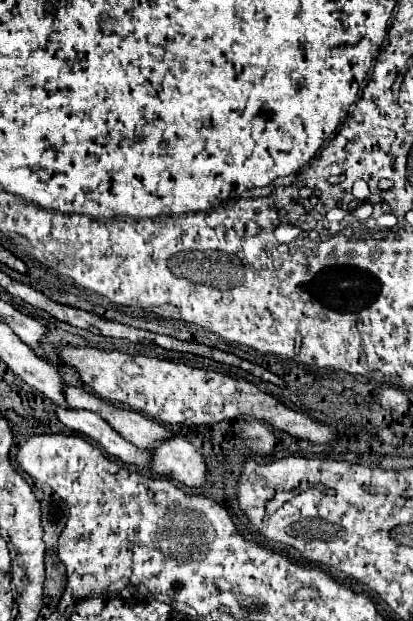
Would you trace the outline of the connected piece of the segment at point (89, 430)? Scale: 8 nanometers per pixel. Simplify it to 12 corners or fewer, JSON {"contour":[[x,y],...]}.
{"contour":[[55,405],[59,421],[109,455],[147,471],[151,453],[125,441],[107,421]]}

